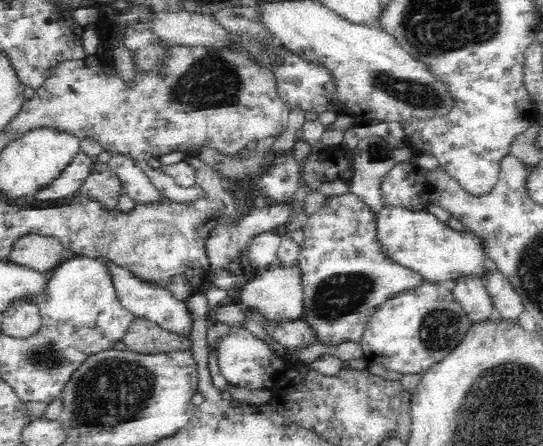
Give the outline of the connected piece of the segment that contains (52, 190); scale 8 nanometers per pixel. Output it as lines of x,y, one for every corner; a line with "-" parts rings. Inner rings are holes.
81,149
68,161
68,165
60,171
57,179
43,185
33,194
33,201
48,205
64,202
77,194
86,177
90,175
96,157
84,153

